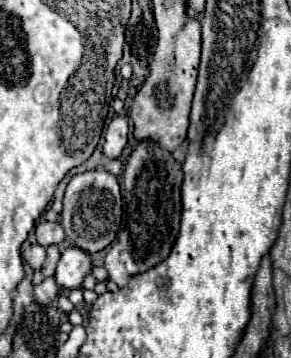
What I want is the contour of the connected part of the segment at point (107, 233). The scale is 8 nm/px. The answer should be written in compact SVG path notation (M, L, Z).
M87 170L83 174L75 174L65 190L61 226L67 238L89 254L107 248L115 240L117 230L121 226L119 180L107 170Z

